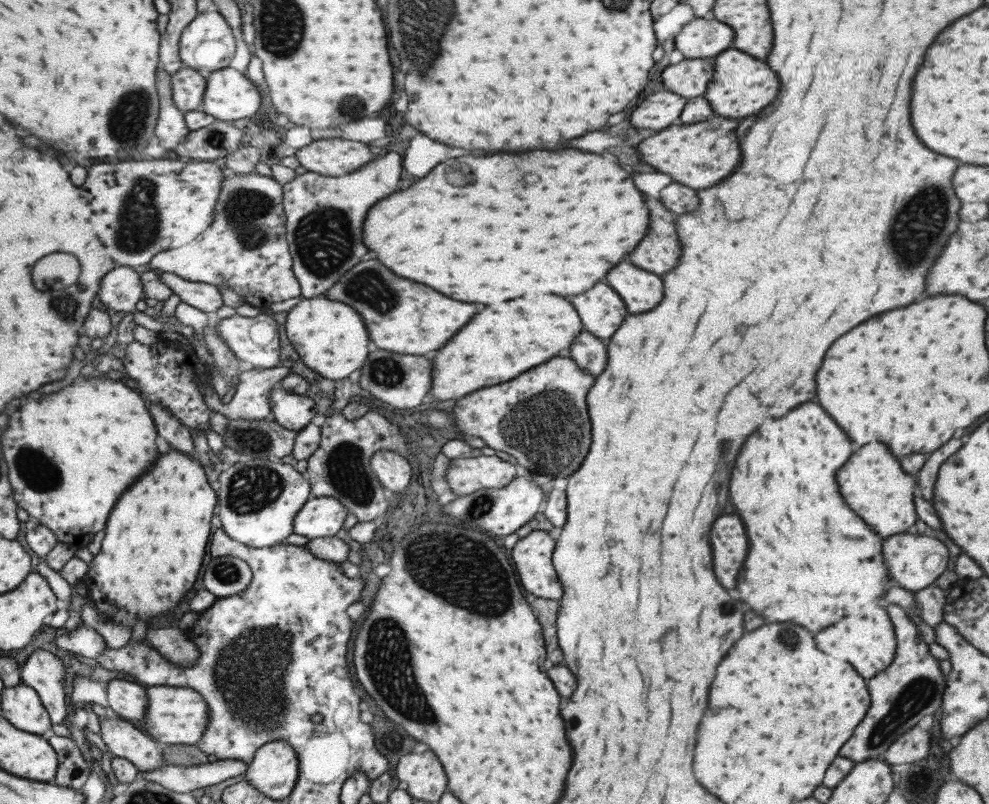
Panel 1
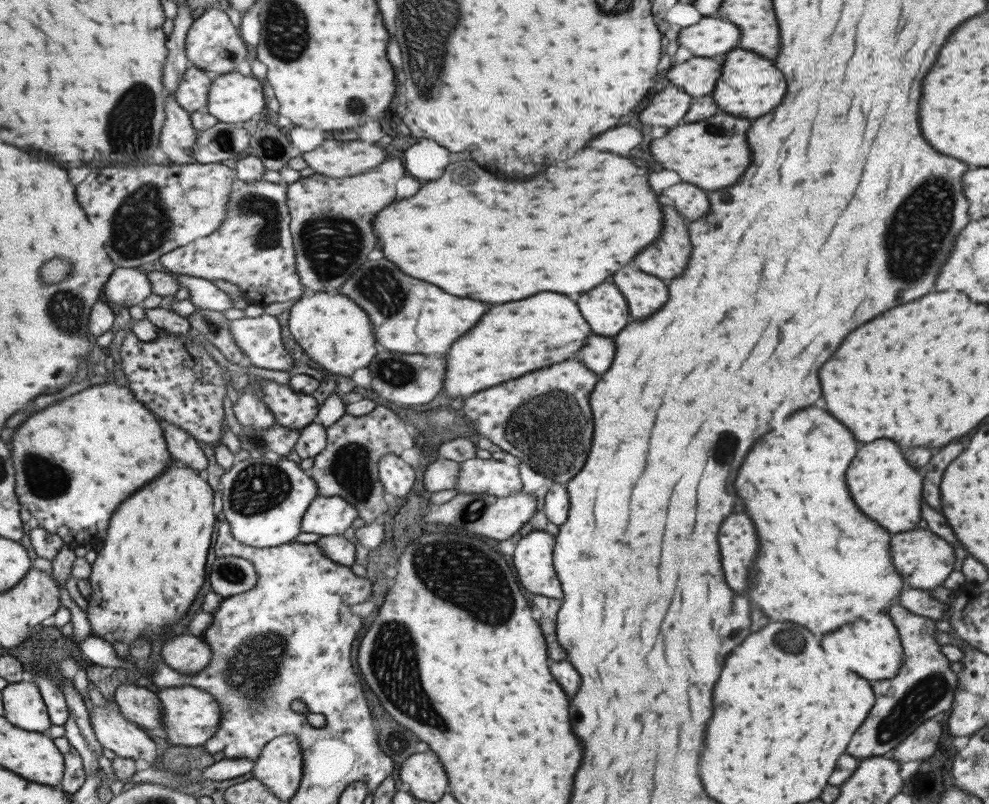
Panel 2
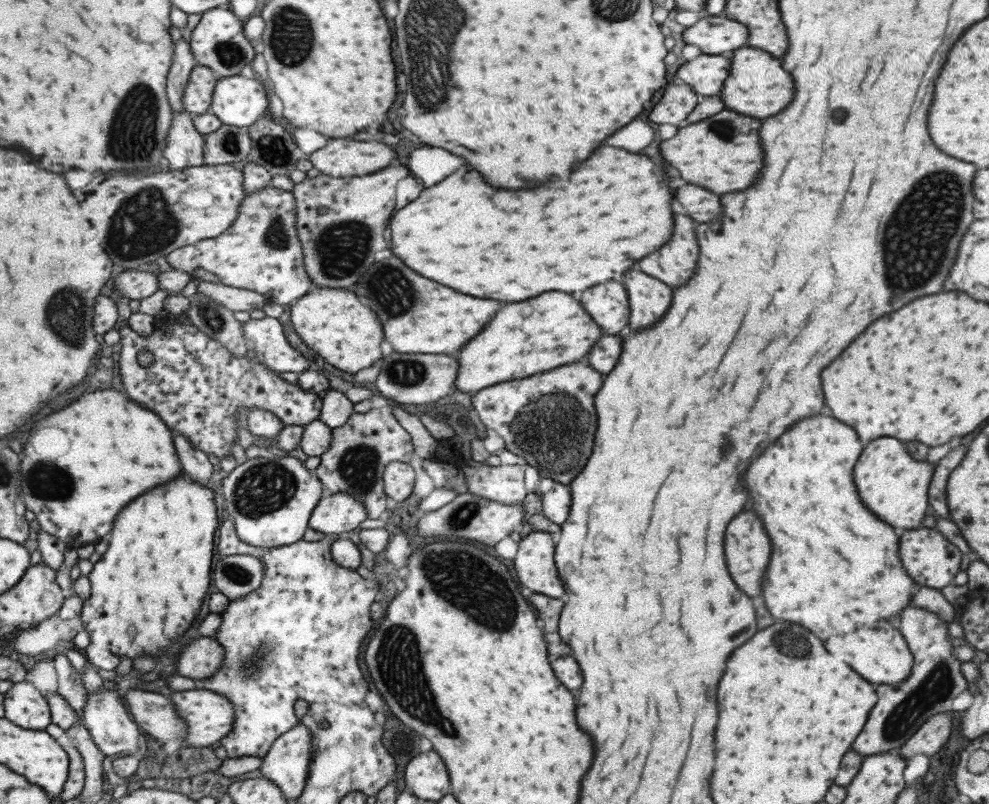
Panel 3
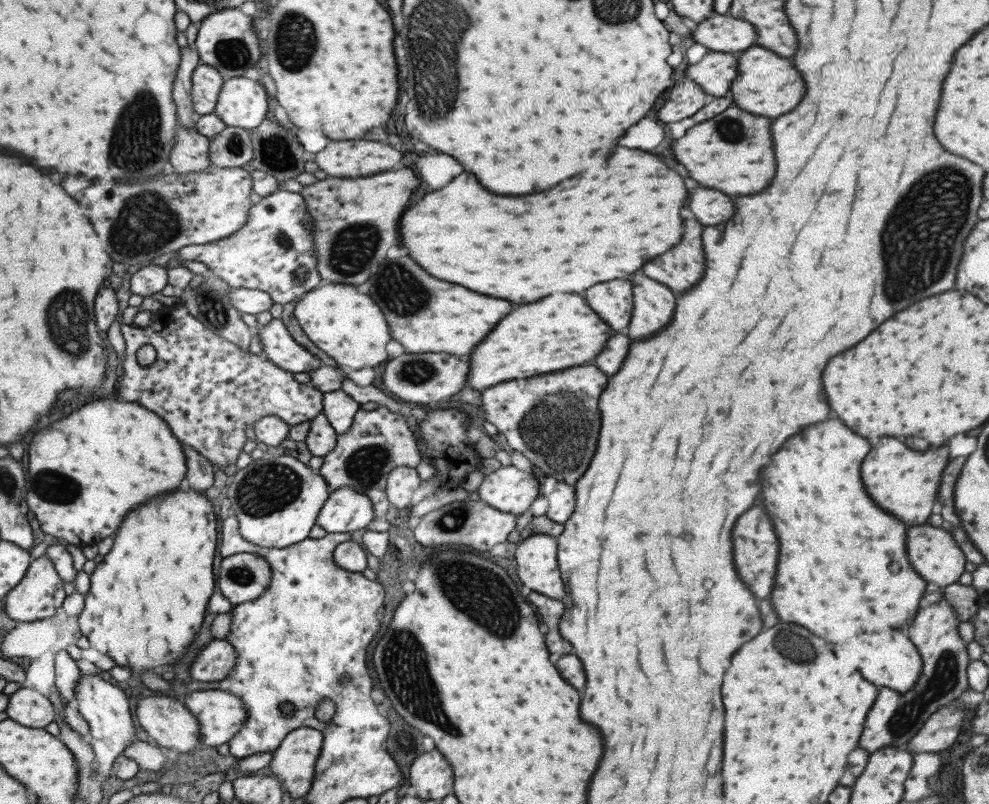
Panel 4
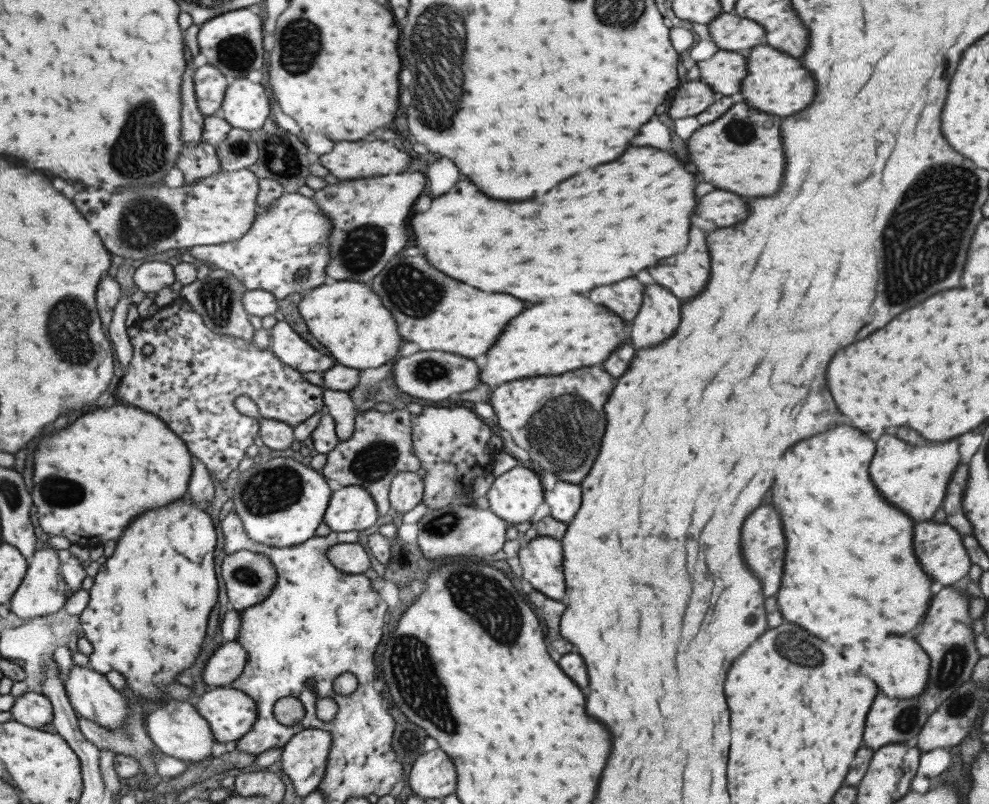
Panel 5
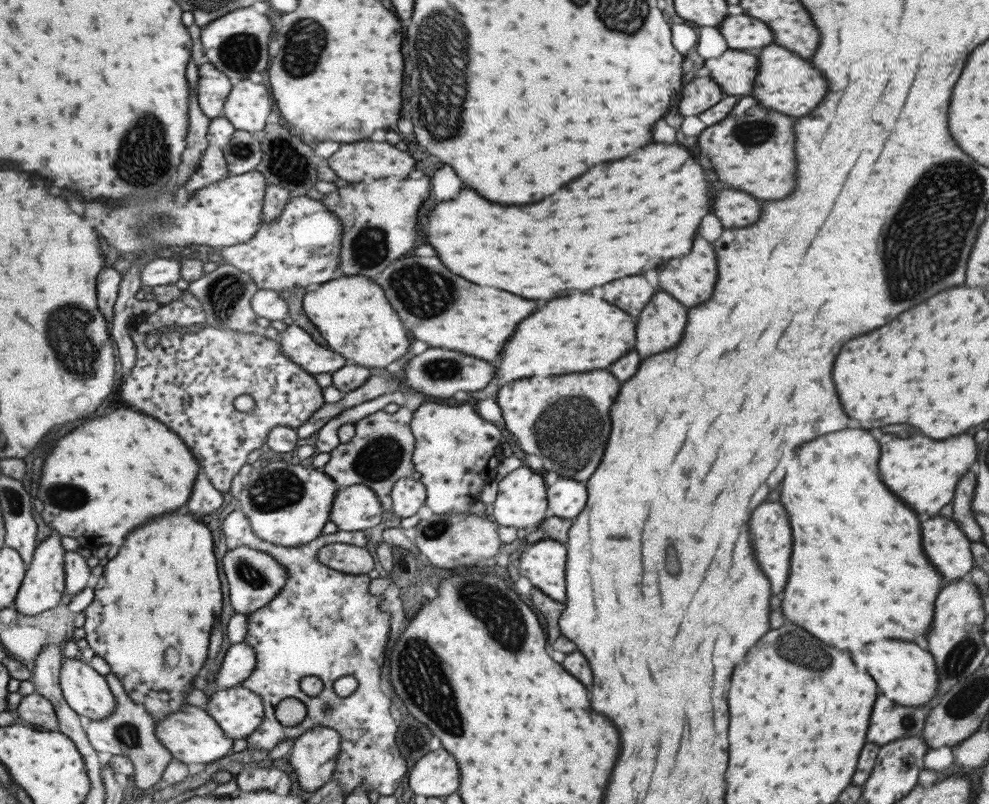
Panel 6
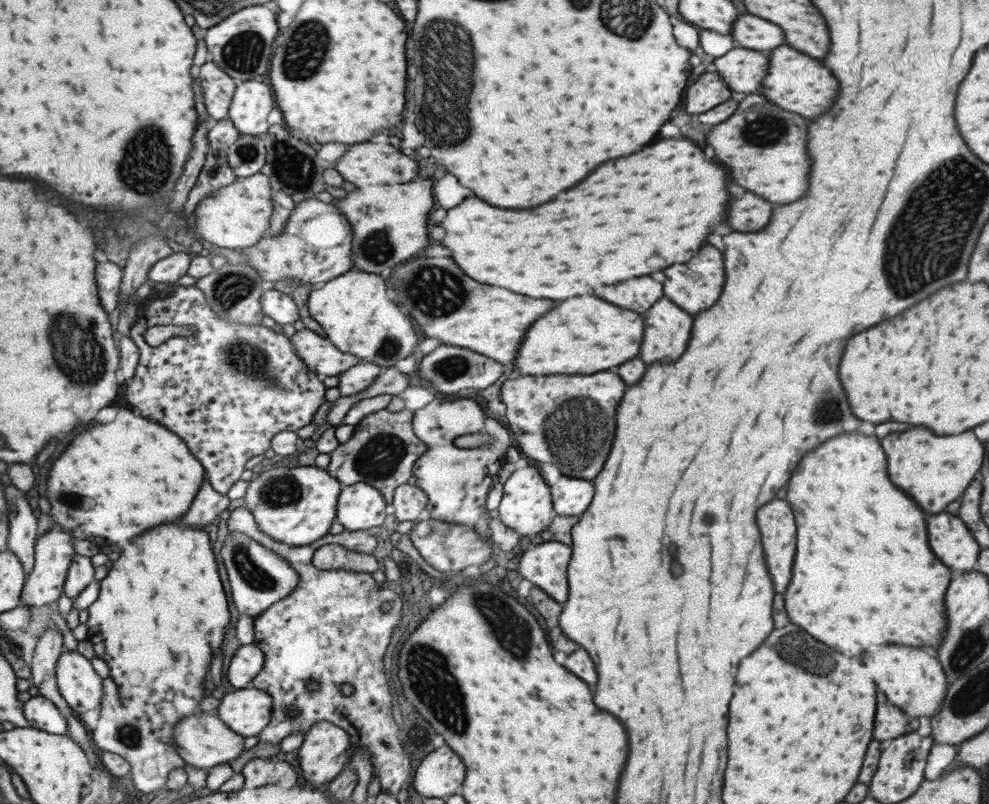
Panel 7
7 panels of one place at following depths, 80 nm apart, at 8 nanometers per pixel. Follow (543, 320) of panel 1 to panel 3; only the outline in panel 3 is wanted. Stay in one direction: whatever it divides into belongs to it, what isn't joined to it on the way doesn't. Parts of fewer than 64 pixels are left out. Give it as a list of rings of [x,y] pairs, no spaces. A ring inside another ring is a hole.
[[[545,292],[533,300],[501,306],[501,312],[481,328],[479,336],[473,336],[473,340],[457,352],[459,368],[453,387],[473,396],[477,390],[497,382],[547,372],[561,364],[581,360],[599,336],[599,328],[569,294]]]

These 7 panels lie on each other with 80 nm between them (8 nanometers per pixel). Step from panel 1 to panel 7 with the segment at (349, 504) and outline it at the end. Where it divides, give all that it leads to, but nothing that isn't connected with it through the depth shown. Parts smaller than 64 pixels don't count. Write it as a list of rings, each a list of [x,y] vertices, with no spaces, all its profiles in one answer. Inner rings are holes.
[[[382,409],[364,416],[354,425],[349,440],[330,452],[330,461],[324,470],[341,486],[359,482],[372,485],[381,493],[385,505],[391,505],[393,491],[411,478],[413,463],[426,449],[413,435],[411,423],[412,412],[406,409],[398,412]]]

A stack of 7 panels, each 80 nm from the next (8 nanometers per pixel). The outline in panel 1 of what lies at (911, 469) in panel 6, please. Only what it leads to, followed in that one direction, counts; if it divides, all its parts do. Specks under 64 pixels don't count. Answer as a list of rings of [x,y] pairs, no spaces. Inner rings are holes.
[[[879,442],[857,448],[857,452],[845,460],[837,472],[837,486],[845,504],[849,504],[849,508],[861,516],[861,520],[865,520],[865,524],[869,524],[869,528],[873,528],[873,532],[877,532],[881,538],[903,532],[917,520],[911,492],[913,478],[901,472],[897,460]]]

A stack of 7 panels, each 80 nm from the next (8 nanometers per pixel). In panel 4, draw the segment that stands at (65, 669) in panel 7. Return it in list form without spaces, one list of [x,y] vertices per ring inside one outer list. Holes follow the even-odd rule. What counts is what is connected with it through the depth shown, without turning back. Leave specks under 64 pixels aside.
[[[98,672],[91,676],[82,675],[76,691],[77,702],[75,705],[89,723],[89,740],[98,758],[99,776],[102,780],[109,780],[113,776],[111,770],[114,770],[117,758],[123,755],[124,750],[137,740],[135,737],[137,736],[137,730],[135,730],[135,724],[133,724],[129,698],[121,688],[103,680]]]

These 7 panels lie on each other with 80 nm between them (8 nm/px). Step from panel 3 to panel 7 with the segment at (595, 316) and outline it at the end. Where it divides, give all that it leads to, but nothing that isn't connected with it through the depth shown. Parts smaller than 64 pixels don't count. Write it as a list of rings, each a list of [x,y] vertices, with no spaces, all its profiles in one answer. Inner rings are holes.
[[[639,276],[625,280],[621,284],[611,284],[603,288],[603,300],[617,304],[619,308],[629,308],[633,312],[647,310],[661,296],[661,284],[649,276]]]

